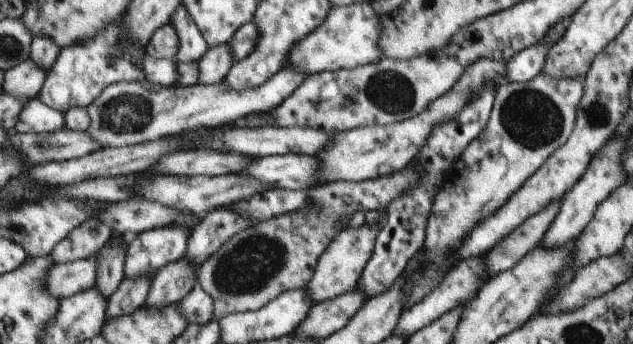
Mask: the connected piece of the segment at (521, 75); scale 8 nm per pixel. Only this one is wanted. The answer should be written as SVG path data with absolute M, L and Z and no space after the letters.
M539 42L513 54L505 66L504 82L525 83L541 74L543 62L553 42Z

